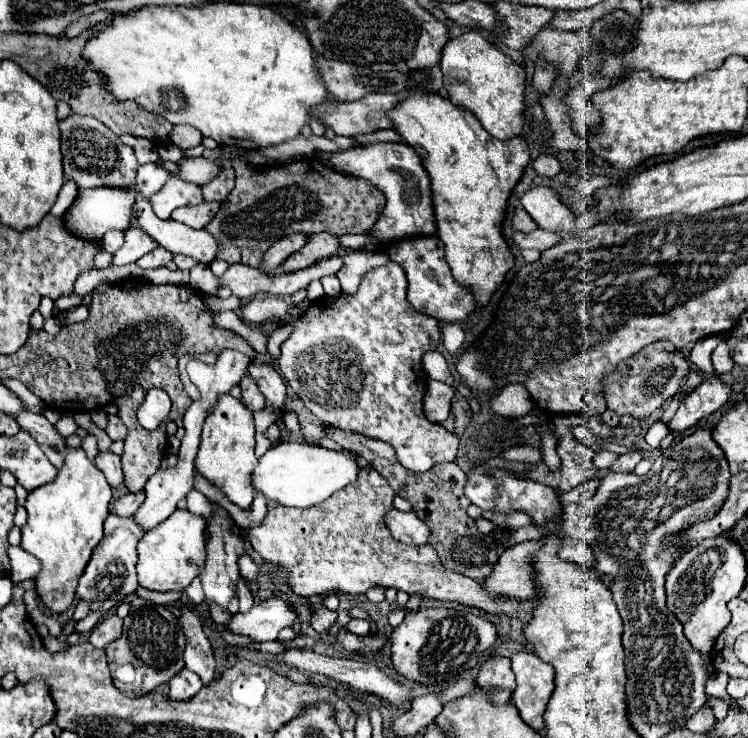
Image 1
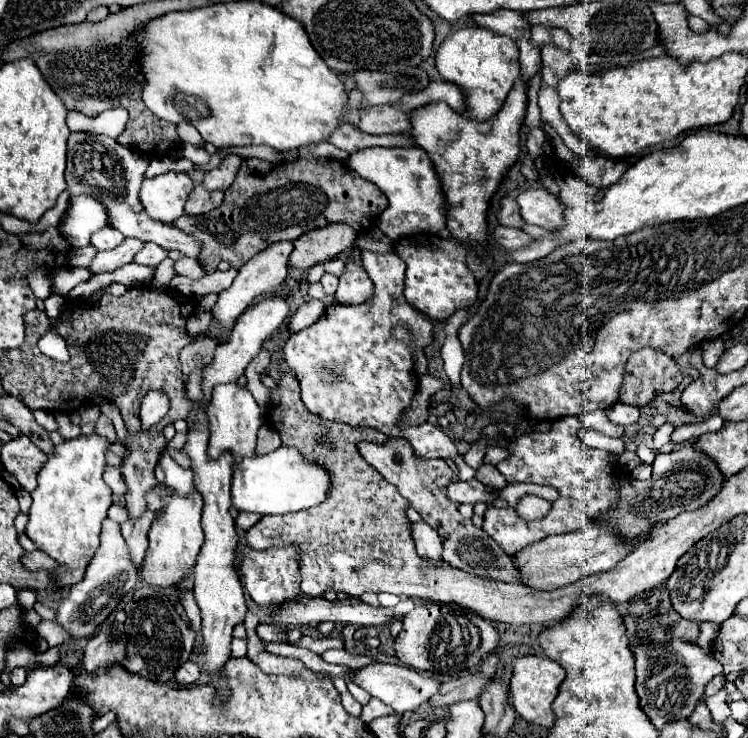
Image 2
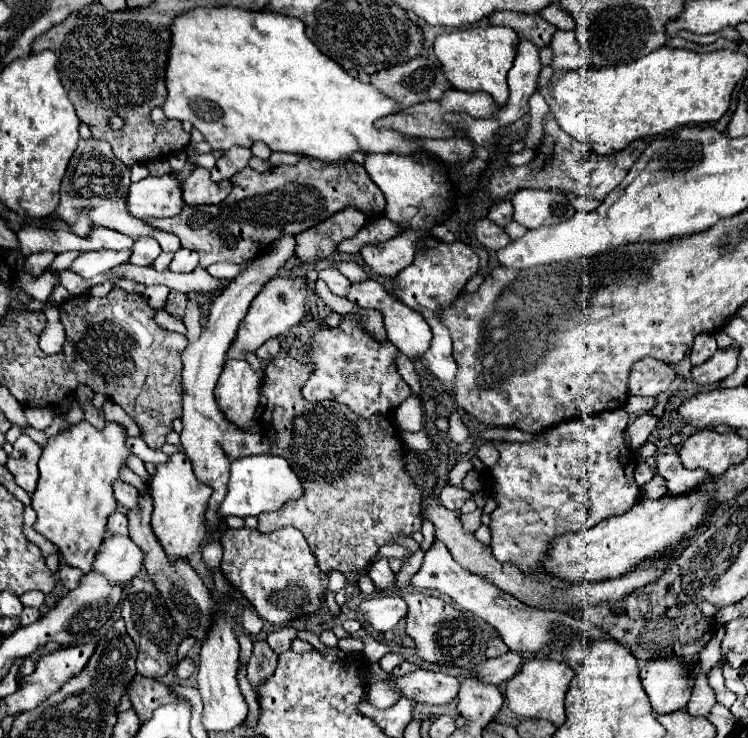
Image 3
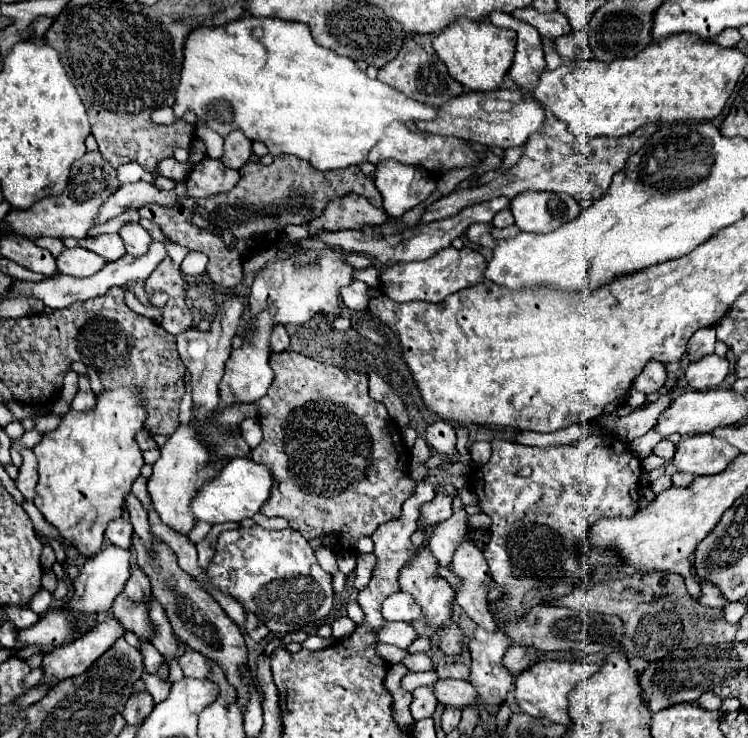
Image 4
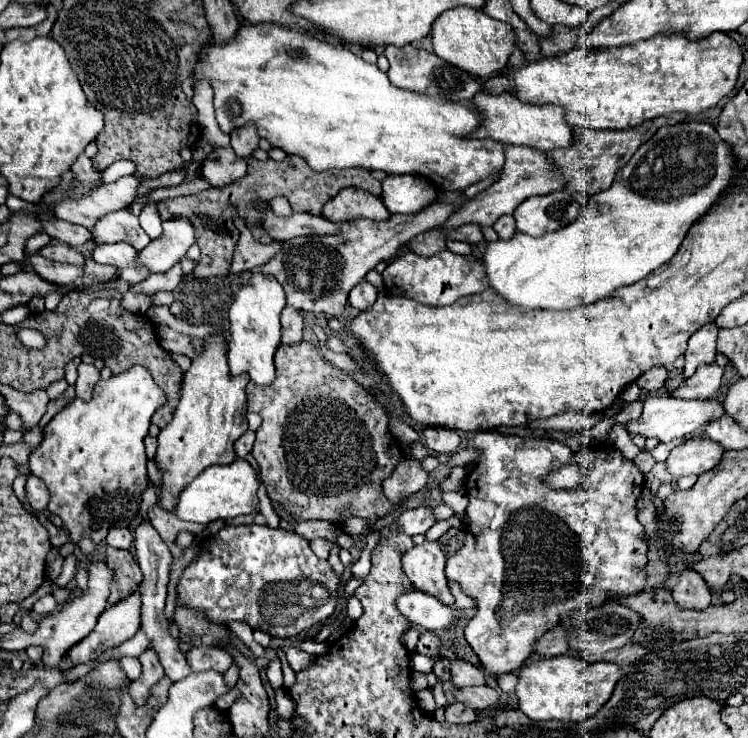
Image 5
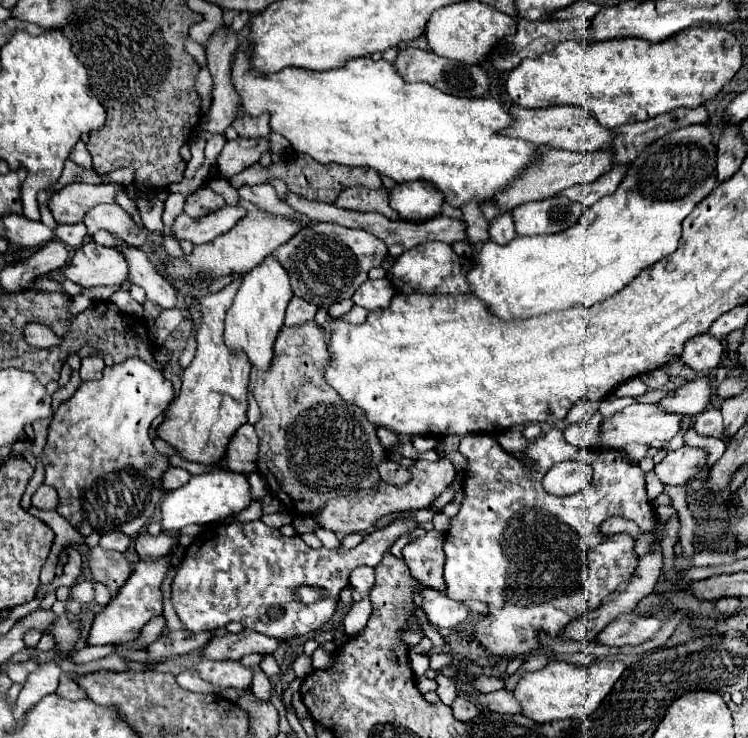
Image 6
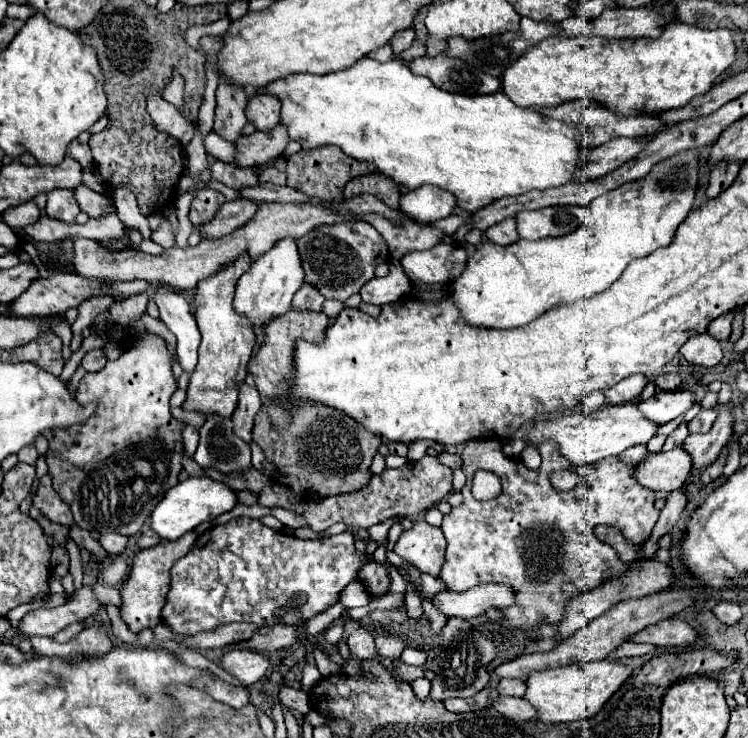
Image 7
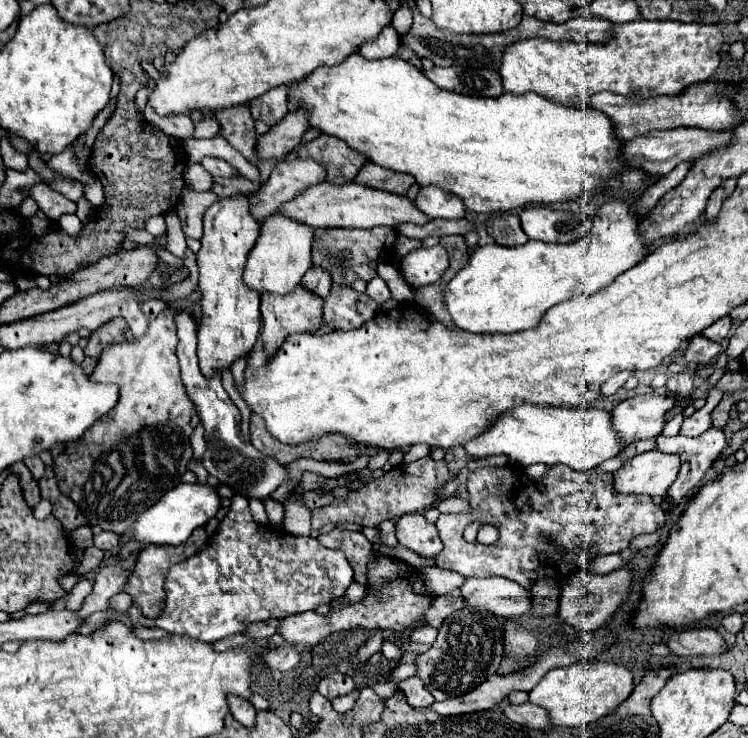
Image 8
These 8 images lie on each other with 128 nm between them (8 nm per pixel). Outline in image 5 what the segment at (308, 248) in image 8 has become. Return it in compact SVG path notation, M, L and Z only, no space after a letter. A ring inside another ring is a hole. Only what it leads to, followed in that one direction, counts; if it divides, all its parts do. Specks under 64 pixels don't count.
M260 272L250 278L246 286L240 288L230 306L230 346L228 346L228 366L230 376L248 374L256 386L270 386L274 382L274 354L280 346L280 314L286 306L286 296L282 286L274 278L266 278Z

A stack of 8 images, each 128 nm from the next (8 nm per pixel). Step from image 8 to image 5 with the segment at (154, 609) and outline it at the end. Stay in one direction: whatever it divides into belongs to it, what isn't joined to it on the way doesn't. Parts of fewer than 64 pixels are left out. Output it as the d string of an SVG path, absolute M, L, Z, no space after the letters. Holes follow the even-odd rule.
M132 594L122 602L108 606L100 614L96 628L74 648L70 648L70 652L66 654L66 660L70 660L74 666L88 664L98 660L100 654L130 640L140 628L140 606L142 606L140 594L138 594L138 600L134 600L134 594Z

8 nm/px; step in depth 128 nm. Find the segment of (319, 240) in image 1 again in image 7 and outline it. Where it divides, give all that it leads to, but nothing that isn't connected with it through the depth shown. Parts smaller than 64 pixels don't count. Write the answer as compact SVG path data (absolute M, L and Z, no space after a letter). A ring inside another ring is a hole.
M384 174L354 178L344 188L344 198L348 198L348 200L354 198L354 196L362 196L362 194L372 194L378 200L382 200L388 208L398 210L398 200L400 200L398 184L390 178L386 178Z

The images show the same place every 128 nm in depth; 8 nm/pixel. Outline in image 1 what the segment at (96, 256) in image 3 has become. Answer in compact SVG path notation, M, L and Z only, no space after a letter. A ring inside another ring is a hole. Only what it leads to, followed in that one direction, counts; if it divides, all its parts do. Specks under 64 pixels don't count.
M130 226L126 232L126 242L124 246L114 254L114 266L126 266L132 264L136 260L140 260L144 254L152 252L154 248L158 248L158 242L152 240L150 236L146 236L146 232L142 232L140 228Z

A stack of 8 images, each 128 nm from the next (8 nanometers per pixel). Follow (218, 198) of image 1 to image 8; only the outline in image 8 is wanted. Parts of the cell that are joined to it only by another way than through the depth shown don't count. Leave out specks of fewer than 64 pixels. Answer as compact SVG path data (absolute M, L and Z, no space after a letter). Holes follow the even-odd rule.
M276 86L276 88L268 90L266 94L254 98L250 102L250 110L252 110L254 120L260 120L260 122L264 122L268 126L278 124L288 112L286 94L288 94L286 86Z

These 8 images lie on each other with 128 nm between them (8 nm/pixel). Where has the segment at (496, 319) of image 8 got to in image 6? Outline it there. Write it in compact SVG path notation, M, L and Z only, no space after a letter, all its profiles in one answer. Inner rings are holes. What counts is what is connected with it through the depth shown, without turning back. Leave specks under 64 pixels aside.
M694 124L676 128L674 132L668 132L654 144L646 146L642 156L630 164L630 172L626 172L626 180L622 180L618 190L586 208L582 218L568 230L542 236L516 236L506 246L492 240L484 242L482 250L474 256L468 282L474 294L492 310L492 314L504 320L524 320L552 310L598 304L620 292L634 276L638 276L638 272L670 256L678 248L684 218L714 190L716 184L716 146L708 126Z

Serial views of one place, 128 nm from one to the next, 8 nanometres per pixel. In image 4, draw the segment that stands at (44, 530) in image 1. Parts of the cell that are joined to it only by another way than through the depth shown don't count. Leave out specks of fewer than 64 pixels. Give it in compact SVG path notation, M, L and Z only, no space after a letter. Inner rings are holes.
M132 388L106 390L98 396L94 410L70 410L62 416L60 426L44 434L42 442L32 448L40 474L34 504L44 520L76 548L78 556L90 558L100 552L108 522L124 512L124 496L144 466L142 450L134 440L144 420L142 398Z

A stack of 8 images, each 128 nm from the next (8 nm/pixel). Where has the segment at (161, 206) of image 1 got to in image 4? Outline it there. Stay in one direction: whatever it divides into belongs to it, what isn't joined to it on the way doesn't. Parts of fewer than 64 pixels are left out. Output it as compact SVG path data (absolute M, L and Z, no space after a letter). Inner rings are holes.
M134 182L134 184L122 184L116 194L110 196L100 208L100 218L96 224L104 224L110 218L120 216L126 210L140 210L146 204L158 204L158 206L174 206L178 202L178 196L174 190L166 192L160 190L154 184L148 182Z

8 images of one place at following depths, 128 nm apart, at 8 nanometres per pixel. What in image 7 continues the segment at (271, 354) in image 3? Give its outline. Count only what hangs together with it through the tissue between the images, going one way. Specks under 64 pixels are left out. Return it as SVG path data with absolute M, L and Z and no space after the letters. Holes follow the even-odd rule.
M302 284L302 288L296 292L294 300L292 300L292 308L294 310L314 310L318 312L322 308L322 302L324 302L324 296L310 284Z

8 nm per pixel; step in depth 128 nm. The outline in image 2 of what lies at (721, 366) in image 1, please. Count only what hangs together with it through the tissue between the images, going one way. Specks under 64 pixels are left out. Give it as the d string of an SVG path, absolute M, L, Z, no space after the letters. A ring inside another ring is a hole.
M714 338L714 340L706 340L702 344L702 358L704 358L704 364L708 368L716 368L720 356L724 352L724 340L722 338Z

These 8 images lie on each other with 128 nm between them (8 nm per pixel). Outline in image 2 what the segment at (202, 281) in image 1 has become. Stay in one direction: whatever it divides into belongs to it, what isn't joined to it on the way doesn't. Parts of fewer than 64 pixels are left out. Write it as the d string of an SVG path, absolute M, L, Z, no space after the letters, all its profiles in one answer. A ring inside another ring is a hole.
M182 258L182 260L178 260L176 262L176 272L178 274L182 274L182 276L188 276L188 278L192 278L192 280L196 280L196 278L202 278L206 272L204 272L204 268L194 260L194 258Z

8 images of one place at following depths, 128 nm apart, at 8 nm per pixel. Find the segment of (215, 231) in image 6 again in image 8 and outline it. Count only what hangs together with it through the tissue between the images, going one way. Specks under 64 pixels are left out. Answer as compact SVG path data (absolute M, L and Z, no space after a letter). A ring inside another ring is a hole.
M282 160L276 164L270 180L260 192L250 194L250 214L262 222L278 210L280 204L292 200L302 190L324 182L326 170L314 160Z

